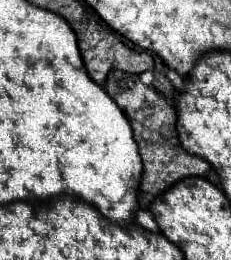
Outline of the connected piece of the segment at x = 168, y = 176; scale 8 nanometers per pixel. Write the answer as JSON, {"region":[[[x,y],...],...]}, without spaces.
{"region":[[[118,69],[108,73],[106,91],[108,95],[112,95],[118,107],[126,113],[134,129],[134,139],[138,141],[140,155],[144,161],[144,175],[140,183],[140,189],[144,193],[162,195],[166,189],[170,189],[176,181],[184,177],[206,177],[210,173],[212,167],[204,159],[192,157],[180,147],[178,133],[176,133],[176,109],[172,103],[164,99],[162,93],[158,93],[152,87],[146,87],[138,75],[128,75]]]}

